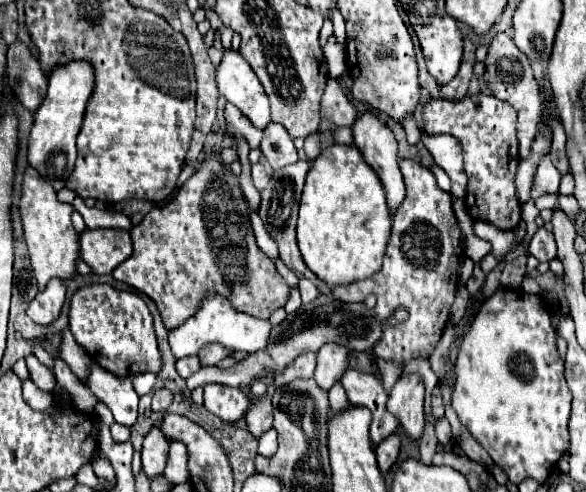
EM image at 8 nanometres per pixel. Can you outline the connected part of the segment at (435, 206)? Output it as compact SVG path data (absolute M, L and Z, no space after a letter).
M401 160L399 166L405 178L407 196L401 210L397 210L397 218L393 218L383 268L367 280L337 286L333 294L341 302L363 302L367 294L375 294L375 314L381 322L397 308L405 308L409 318L399 326L389 324L373 352L377 358L409 362L415 356L431 354L449 322L449 312L457 290L457 264L463 256L463 242L449 194L437 186L433 172L415 160Z

